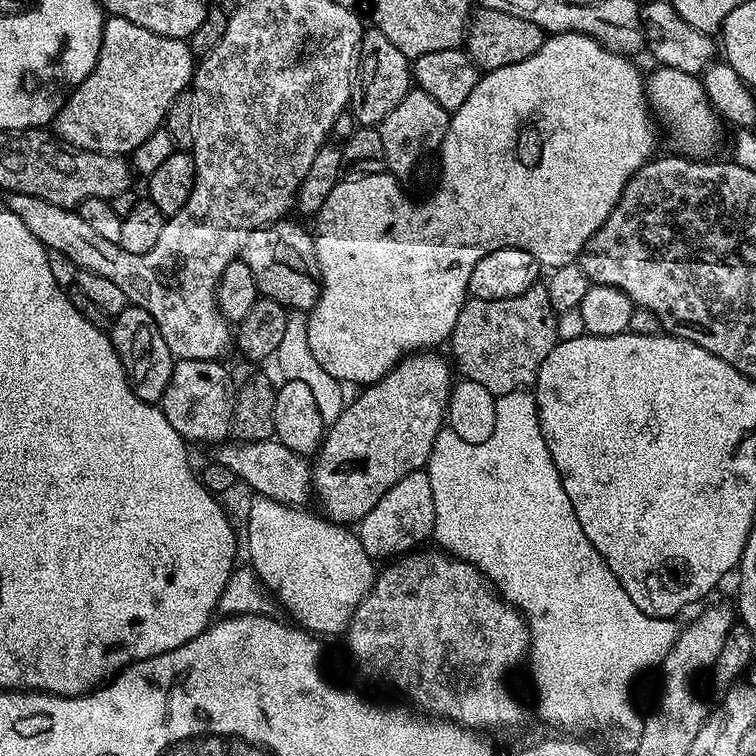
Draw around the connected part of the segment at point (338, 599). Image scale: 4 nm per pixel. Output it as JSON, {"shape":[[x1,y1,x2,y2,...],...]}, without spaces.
{"shape":[[256,496,253,501,248,508,248,556,252,559,249,560,250,567,260,575,260,580,267,585,273,597,279,603,281,600,307,631,321,637,332,636,335,632,343,633,360,603,368,597,377,577,375,571,364,568,366,555,359,535,345,525,333,524,323,515,304,512,308,510,300,506,283,504,265,496]]}

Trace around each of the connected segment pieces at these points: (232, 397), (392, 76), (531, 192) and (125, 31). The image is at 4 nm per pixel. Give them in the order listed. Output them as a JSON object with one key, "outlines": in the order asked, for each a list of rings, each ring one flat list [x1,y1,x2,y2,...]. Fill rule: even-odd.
{"outlines":[[[176,360,172,365,170,386,166,386,166,394,160,399,159,407,164,409,170,426,178,430,185,442,216,446,229,439,234,406,238,399,238,384,237,381,232,381,231,374,222,365,220,360]],[[374,26,365,31,360,51,362,55,352,86,350,115,359,127,374,128,384,121,386,114,390,114,390,110,394,110,394,106,398,106,398,102,402,102,402,98,406,98,406,94,414,87,412,66,408,56,402,54,402,50,398,50,398,46,394,46,394,42,390,42,390,38,386,38,386,34]],[[581,32,549,35,544,45,534,54,530,54,530,58,514,62,510,66,502,66,493,72,484,72,474,90,470,90,470,98,466,98,466,102,462,102,462,106,458,106,458,110,449,115,446,138,438,149,440,181,425,200,411,200,400,189,403,188,401,181,384,170,356,174,353,175,353,180,341,179,340,183,334,186,334,190,330,190,314,220,317,224,317,228,314,228,314,239,320,267,320,297,311,312,307,313,310,348,318,360,318,365,322,366,327,374,332,374,348,386,367,386,391,372,406,354,435,349,440,346,436,344,443,340,445,343,458,322,458,314,465,300,469,299,470,274,488,252,503,248,526,250,534,254,534,258,538,258,541,265,548,270,566,266,579,257,588,239,600,229,606,218,610,218,630,178,642,165,653,159,657,151,655,148,658,128,648,106,646,80,643,75,640,77,639,70,628,60,631,59,627,55,612,52,600,41]],[[108,16,102,30,102,46,94,70,68,96,54,121,54,132,67,147,82,152,101,152,107,156,127,157,154,130,165,123,171,104,191,85,194,57,188,40,175,40,142,30,126,18]]]}

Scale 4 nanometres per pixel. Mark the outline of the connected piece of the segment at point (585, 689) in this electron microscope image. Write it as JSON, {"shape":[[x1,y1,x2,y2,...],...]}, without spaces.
{"shape":[[521,390,502,394,496,397,497,417,494,423,494,432,486,442,481,445,471,445,464,442,454,431,441,430,434,442,434,450,430,454,426,471,433,491,434,514,436,515,434,540,437,540,443,551,451,552,459,560,470,562,476,569,488,577,488,581,495,586,496,591,519,610,528,621,528,629,532,631,532,647,530,649,530,665,532,664,532,684,536,687,536,704,540,707,540,716,552,728,613,728,612,736,620,743,620,748,628,754,635,753,638,742,642,738,644,729,644,716,636,713,628,691,632,683,643,672,651,668,659,669,664,659,674,646,678,635,678,624,675,619,647,616,626,594,626,590,618,582,618,578,610,570,610,566,598,554,598,550,586,538,578,518,574,514,574,506,562,486,562,478,554,466,554,458,546,446,546,438,540,429,540,412,536,409,536,397,531,391]]}

